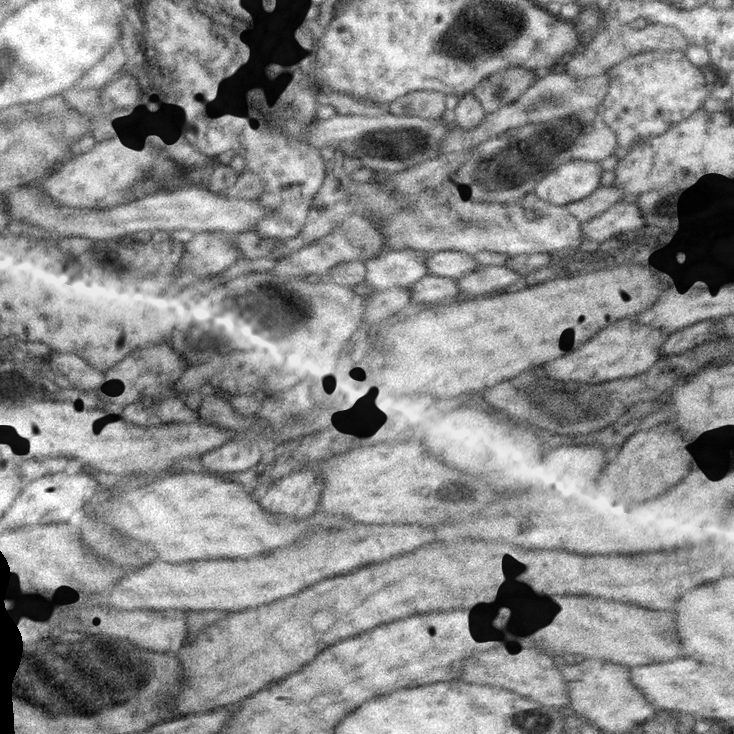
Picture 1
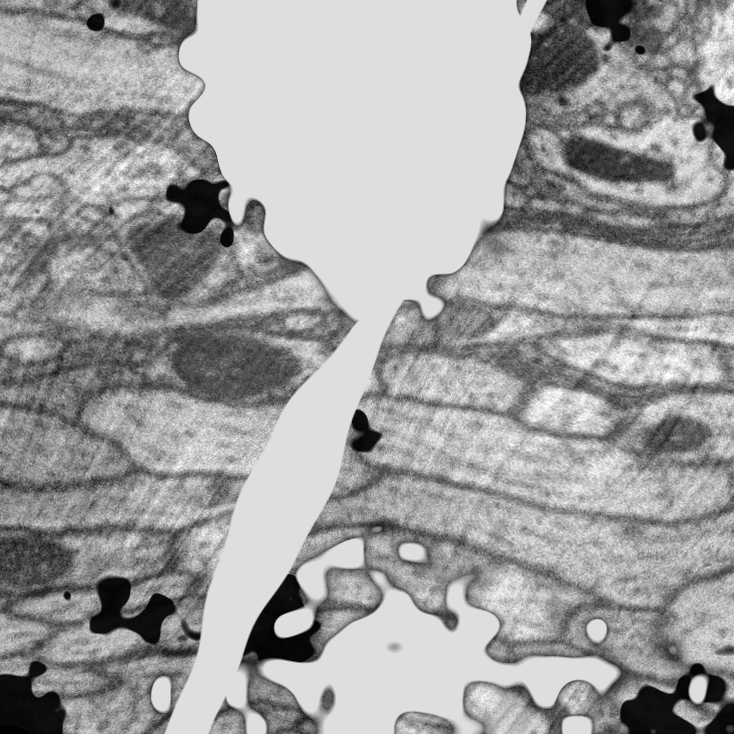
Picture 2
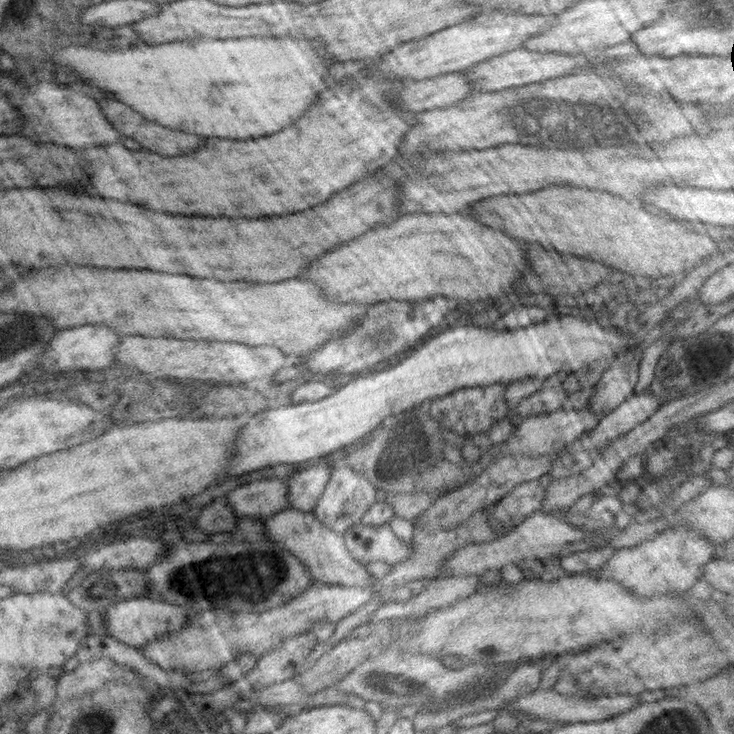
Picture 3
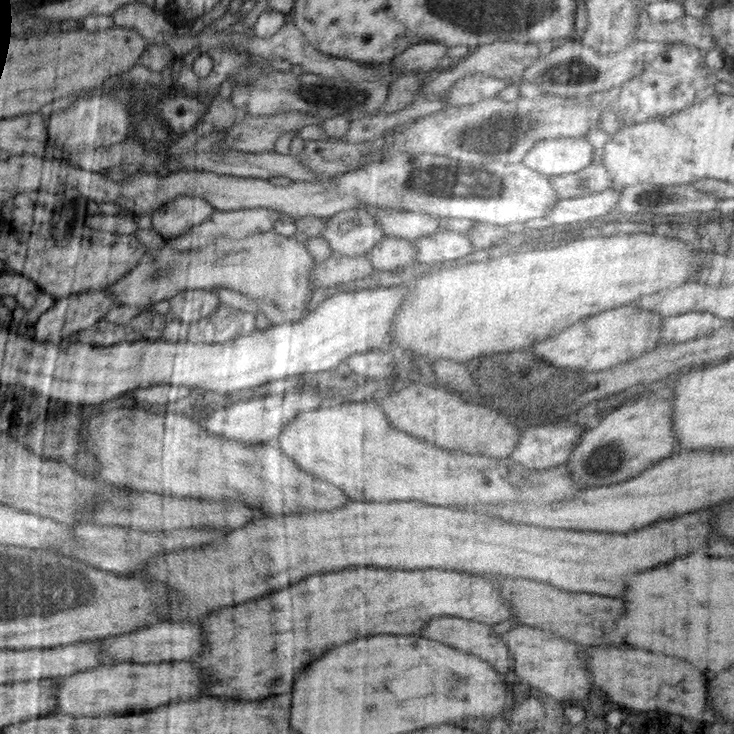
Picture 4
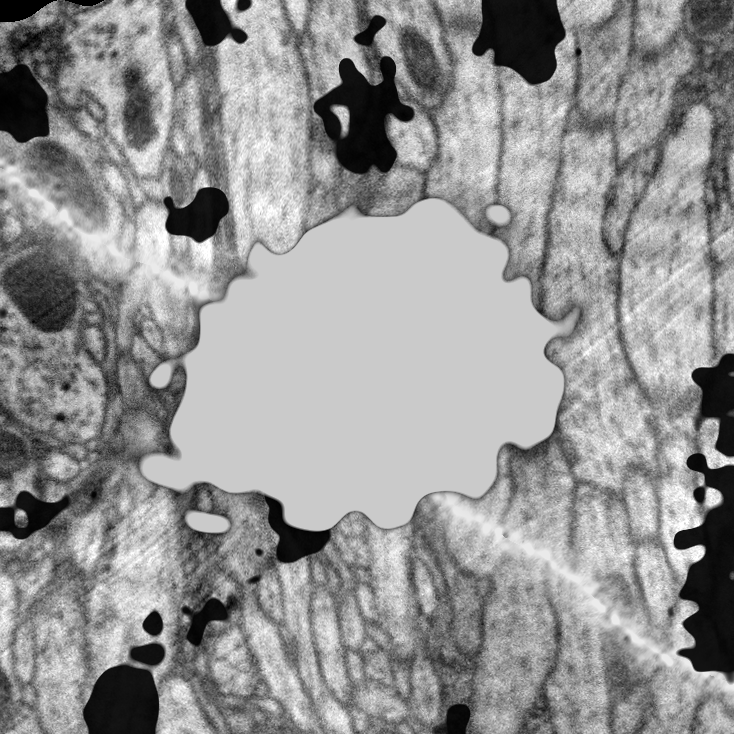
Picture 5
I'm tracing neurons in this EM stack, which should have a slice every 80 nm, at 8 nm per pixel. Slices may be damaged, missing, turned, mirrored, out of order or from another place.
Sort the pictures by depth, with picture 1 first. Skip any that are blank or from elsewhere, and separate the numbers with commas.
1, 4, 3, 5, 2

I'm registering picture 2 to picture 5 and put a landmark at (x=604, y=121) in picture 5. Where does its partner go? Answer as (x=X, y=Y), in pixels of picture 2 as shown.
(x=542, y=629)

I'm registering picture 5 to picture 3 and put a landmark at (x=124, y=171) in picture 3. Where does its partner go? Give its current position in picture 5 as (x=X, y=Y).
(x=587, y=186)

